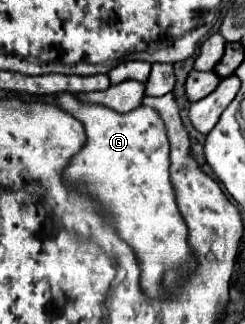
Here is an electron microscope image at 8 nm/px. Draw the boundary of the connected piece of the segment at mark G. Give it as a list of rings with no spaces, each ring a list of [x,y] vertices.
[[[68,92],[60,94],[58,100],[64,110],[74,112],[74,116],[82,120],[88,134],[86,146],[70,160],[64,176],[80,190],[92,194],[106,214],[112,214],[120,238],[132,246],[140,260],[142,290],[150,298],[160,296],[160,280],[168,268],[188,272],[196,266],[188,248],[188,228],[176,206],[174,186],[170,182],[170,146],[162,118],[146,106],[138,106],[126,114],[96,104],[78,106],[78,100]]]

